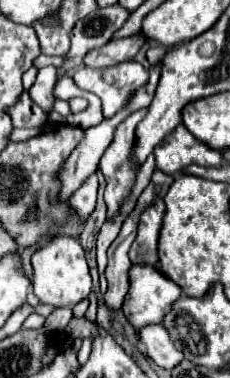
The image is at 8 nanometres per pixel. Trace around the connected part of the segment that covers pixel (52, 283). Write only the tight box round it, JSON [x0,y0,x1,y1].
[32,236,92,306]

